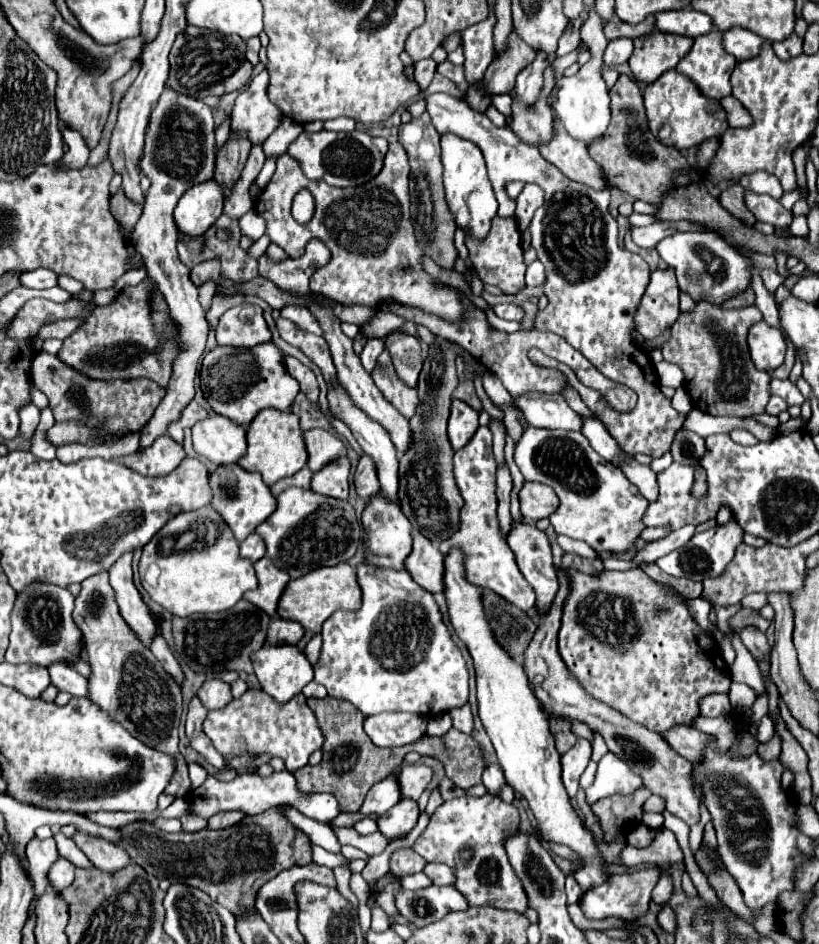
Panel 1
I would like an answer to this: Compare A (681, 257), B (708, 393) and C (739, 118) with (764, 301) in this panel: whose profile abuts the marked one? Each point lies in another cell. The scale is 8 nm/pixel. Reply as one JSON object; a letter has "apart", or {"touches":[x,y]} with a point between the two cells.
{"A":{"touches":[752,275]},"B":{"touches":[759,310]},"C":"apart"}

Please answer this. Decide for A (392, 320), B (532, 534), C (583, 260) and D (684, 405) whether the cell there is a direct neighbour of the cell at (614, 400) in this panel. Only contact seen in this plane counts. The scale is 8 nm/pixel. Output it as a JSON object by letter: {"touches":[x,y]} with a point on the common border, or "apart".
{"A":{"touches":[393,313]},"B":"apart","C":{"touches":[576,374]},"D":"apart"}

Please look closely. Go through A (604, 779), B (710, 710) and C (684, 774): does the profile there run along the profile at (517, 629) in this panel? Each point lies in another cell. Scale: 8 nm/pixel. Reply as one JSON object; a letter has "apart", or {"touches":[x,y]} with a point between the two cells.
{"A":"apart","B":"apart","C":{"touches":[530,641]}}

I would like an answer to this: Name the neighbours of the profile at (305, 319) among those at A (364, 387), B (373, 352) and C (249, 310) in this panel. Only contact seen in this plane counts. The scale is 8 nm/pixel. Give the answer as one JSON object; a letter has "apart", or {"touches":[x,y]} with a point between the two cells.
{"A":{"touches":[317,319]},"B":"apart","C":"apart"}

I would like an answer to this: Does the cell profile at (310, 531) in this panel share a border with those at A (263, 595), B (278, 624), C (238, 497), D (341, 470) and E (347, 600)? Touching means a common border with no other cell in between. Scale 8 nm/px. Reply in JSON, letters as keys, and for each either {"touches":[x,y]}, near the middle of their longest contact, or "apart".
{"A":{"touches":[278,567]},"B":"apart","C":{"touches":[269,516]},"D":{"touches":[326,495]},"E":{"touches":[318,567]}}

